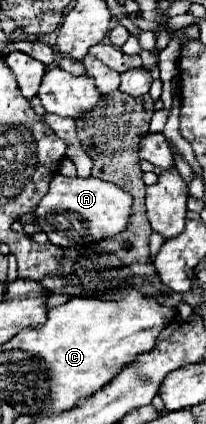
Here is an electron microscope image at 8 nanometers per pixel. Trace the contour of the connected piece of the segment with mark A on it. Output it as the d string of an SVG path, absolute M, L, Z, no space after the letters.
M57 173L51 179L47 195L37 205L35 221L39 229L49 235L49 241L59 247L89 245L123 233L131 217L131 207L133 207L133 197L127 195L127 191L123 191L115 183L95 177L69 179Z

